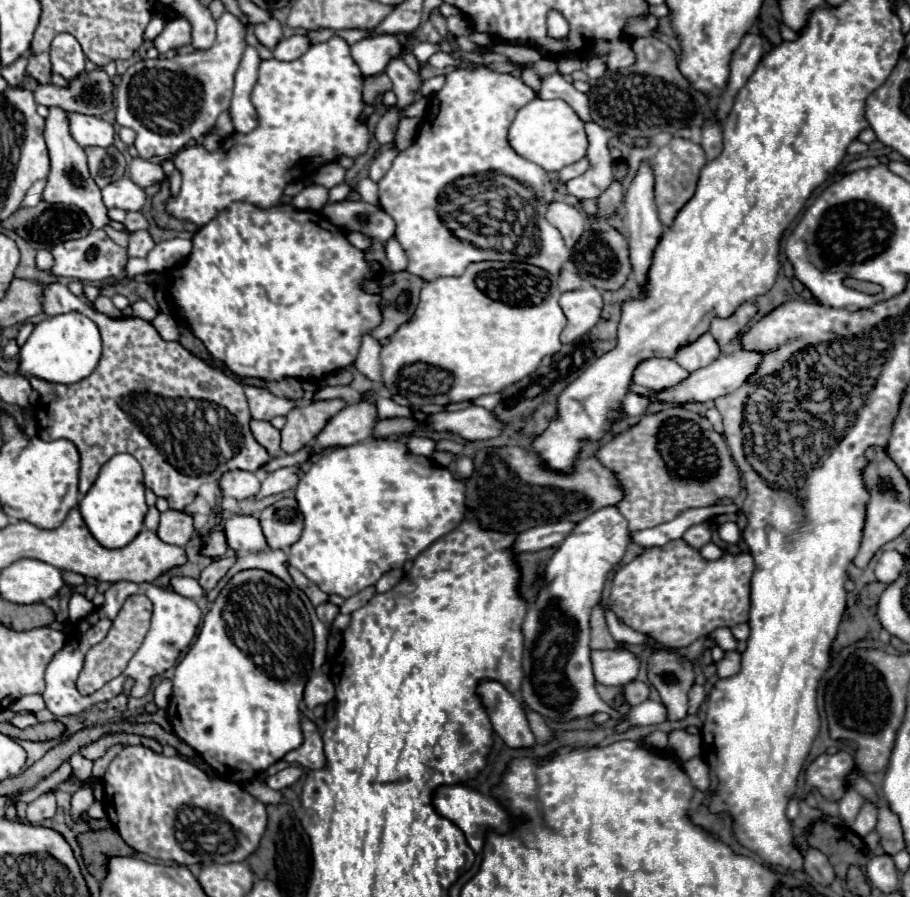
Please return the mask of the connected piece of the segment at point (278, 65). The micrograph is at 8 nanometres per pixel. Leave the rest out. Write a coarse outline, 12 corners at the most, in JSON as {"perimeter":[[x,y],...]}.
{"perimeter":[[342,38],[264,60],[259,122],[174,156],[166,212],[198,228],[234,202],[364,154],[362,72]]}

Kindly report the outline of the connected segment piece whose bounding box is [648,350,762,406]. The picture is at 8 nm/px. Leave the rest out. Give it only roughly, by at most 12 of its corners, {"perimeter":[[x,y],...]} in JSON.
{"perimeter":[[726,352],[680,384],[648,396],[678,406],[712,402],[748,380],[760,352]]}

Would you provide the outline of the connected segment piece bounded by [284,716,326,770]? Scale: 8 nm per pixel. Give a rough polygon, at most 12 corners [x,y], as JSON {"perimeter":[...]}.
{"perimeter":[[302,718],[304,742],[284,756],[308,770],[326,764],[316,724]]}

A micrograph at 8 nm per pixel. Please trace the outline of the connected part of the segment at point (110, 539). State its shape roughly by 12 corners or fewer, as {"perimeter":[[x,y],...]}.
{"perimeter":[[108,460],[78,510],[104,548],[124,548],[148,510],[138,460]]}

